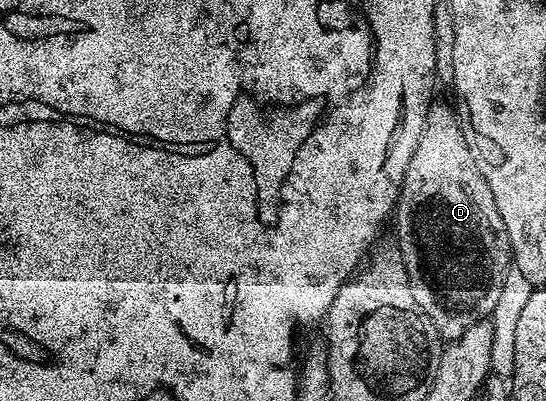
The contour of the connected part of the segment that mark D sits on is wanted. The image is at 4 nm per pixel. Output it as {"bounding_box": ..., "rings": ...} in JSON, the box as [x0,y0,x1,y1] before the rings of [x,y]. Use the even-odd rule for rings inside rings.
{"bounding_box":[395,104,511,342],"rings":[[[430,104],[425,129],[416,134],[417,146],[412,146],[409,155],[401,193],[397,197],[395,245],[407,267],[415,303],[423,315],[435,323],[438,338],[450,342],[467,331],[467,327],[490,316],[499,298],[504,272],[511,266],[511,254],[503,215],[499,215],[495,195],[491,195],[491,187],[487,187],[487,179],[483,179],[483,171],[479,171],[479,163],[475,163],[471,155],[458,110],[454,106],[452,109],[449,105],[437,104]]]}

